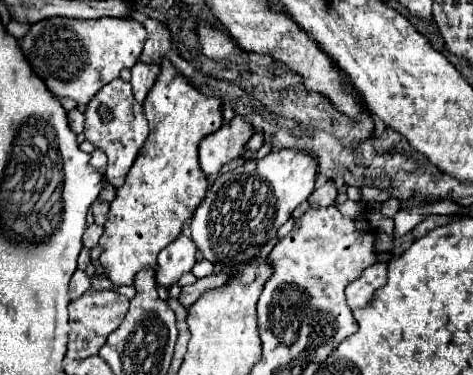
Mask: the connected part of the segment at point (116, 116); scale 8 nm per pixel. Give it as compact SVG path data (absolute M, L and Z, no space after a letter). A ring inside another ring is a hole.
M114 79L114 83L108 83L106 87L102 87L102 91L98 91L90 99L84 117L86 117L84 121L86 141L90 141L94 147L102 149L108 155L108 169L104 173L106 181L116 189L122 187L134 159L138 157L138 151L142 149L150 133L142 105L132 95L132 85L122 79Z

